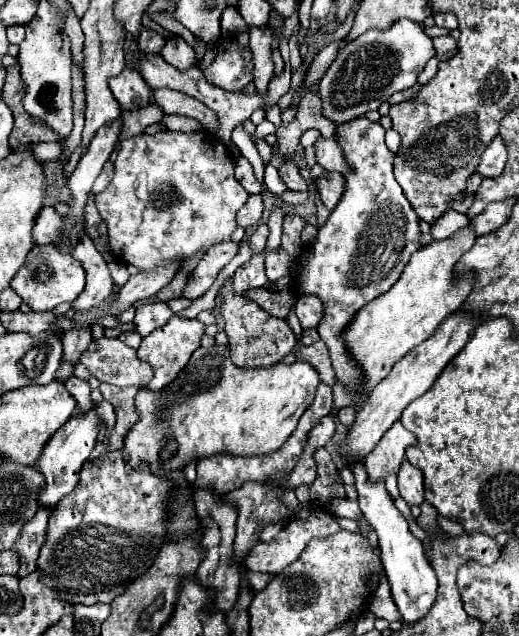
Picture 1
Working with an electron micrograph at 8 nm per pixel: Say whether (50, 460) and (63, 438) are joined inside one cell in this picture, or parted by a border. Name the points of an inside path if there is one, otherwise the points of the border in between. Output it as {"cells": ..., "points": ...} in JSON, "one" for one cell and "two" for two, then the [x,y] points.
{"cells":"one","points":[[52,450]]}

